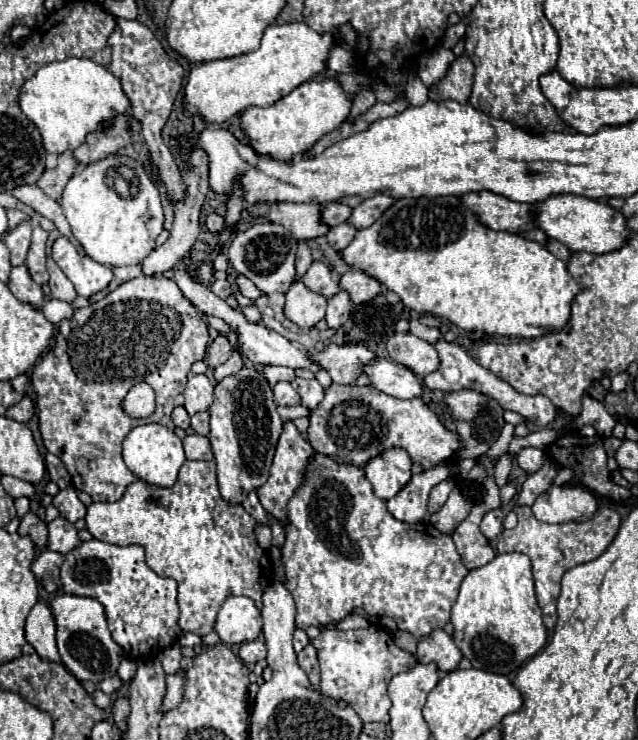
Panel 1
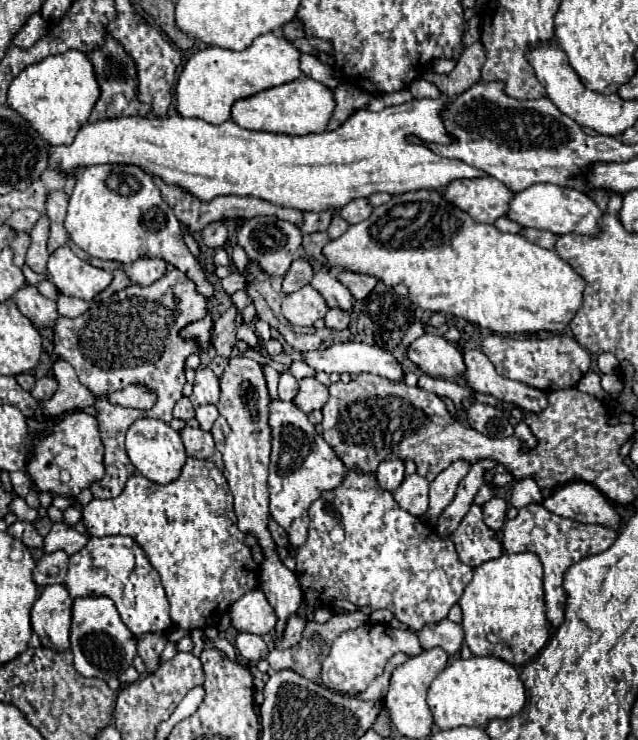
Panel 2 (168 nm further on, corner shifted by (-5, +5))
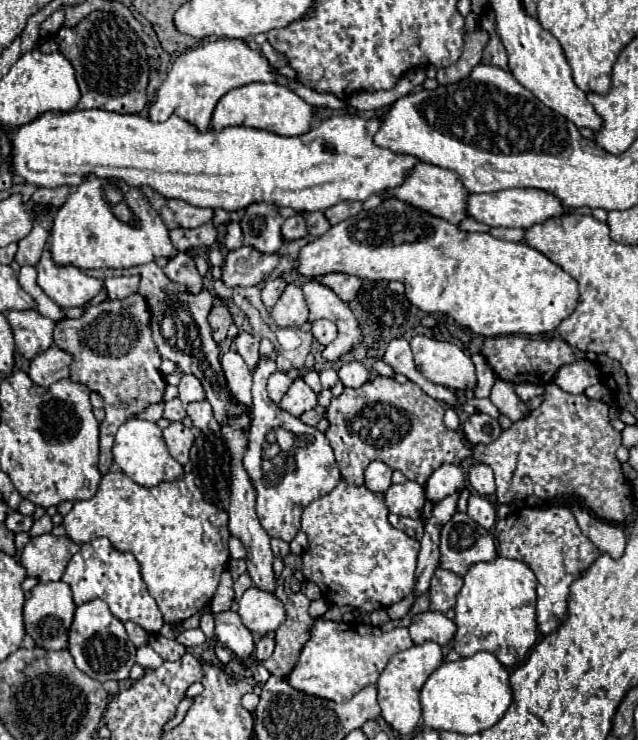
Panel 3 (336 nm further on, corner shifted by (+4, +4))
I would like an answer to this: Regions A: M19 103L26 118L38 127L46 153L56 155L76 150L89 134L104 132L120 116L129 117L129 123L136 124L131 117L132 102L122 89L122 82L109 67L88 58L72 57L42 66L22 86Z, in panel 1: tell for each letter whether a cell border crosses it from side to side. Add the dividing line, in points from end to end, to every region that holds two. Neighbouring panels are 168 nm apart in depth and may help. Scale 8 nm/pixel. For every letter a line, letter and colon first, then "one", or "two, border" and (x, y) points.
A: one

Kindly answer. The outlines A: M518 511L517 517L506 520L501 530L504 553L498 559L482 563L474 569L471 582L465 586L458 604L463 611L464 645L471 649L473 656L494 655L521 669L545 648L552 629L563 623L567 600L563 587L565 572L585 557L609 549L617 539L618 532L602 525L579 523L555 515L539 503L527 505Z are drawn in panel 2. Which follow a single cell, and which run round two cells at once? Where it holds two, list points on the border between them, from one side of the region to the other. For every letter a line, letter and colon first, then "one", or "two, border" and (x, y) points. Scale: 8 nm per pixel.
A: two, border (504, 552), (529, 551), (539, 559), (543, 569), (542, 587), (545, 616), (551, 629)

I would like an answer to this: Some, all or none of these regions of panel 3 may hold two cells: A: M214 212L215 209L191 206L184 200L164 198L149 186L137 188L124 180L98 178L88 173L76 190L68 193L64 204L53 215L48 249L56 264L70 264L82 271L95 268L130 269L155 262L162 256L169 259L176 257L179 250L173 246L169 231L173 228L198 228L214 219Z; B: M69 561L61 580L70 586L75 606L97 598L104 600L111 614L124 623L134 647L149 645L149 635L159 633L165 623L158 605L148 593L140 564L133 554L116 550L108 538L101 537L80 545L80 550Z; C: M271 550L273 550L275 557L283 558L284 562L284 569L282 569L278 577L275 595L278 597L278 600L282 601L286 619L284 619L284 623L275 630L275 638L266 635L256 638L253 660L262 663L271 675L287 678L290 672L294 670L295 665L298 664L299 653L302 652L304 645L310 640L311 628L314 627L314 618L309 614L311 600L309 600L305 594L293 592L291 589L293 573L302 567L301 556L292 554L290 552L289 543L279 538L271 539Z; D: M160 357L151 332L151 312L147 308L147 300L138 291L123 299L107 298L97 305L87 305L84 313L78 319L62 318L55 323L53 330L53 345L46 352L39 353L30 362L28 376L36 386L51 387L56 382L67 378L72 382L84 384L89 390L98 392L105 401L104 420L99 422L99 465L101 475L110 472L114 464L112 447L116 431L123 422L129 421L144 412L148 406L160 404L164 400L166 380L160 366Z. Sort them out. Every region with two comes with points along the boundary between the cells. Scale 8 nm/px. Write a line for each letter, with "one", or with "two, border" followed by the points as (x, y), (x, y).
A: two, border (140, 188), (153, 209), (169, 230)
B: two, border (124, 623), (126, 621), (133, 621), (149, 634)
C: two, border (275, 638), (273, 651), (266, 659), (260, 662)
D: two, border (52, 345), (63, 349), (71, 356), (69, 378)

